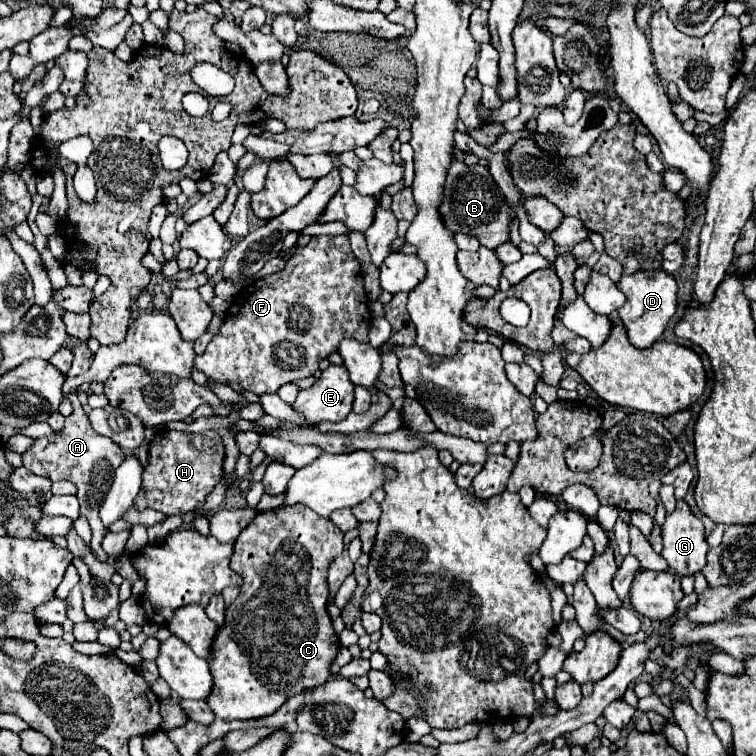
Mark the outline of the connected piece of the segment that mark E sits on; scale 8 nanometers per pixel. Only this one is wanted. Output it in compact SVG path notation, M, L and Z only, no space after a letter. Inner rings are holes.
M329 365L309 389L297 395L293 409L309 423L343 421L353 409L353 393L355 385L347 369L343 365Z

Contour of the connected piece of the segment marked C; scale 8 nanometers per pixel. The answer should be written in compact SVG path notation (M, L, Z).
M301 503L259 511L253 523L241 531L235 541L231 569L243 577L243 585L239 597L225 611L225 625L215 637L213 657L209 659L213 693L207 703L219 719L233 721L273 715L289 697L329 681L331 665L341 643L327 613L327 569L331 561L343 553L343 549L343 531L335 527L331 519L317 515Z

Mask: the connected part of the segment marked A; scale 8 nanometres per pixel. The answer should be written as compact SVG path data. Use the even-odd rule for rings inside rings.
M69 393L67 399L71 401L71 405L75 407L73 413L65 419L65 427L59 433L51 433L49 437L43 439L35 439L35 445L29 447L23 453L23 467L27 467L31 473L35 475L43 475L51 481L73 481L77 485L77 499L81 503L81 515L85 515L91 523L91 531L93 531L93 551L99 553L101 561L107 561L107 553L101 549L101 541L107 535L105 525L99 519L99 505L105 499L105 493L109 493L111 485L113 485L113 477L115 477L115 469L121 465L121 461L125 459L125 453L121 447L117 447L117 443L113 443L109 437L99 435L97 431L93 431L89 417L85 415L77 393Z

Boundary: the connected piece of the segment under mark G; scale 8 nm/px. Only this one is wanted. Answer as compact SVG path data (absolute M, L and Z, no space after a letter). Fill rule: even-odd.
M677 501L677 509L667 515L663 525L663 557L669 571L689 577L707 563L709 545L705 541L703 523L693 515L685 501Z

